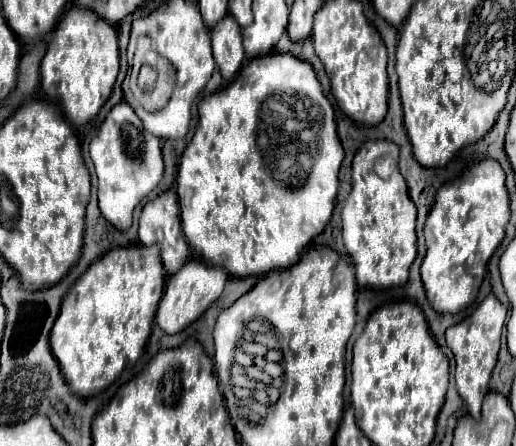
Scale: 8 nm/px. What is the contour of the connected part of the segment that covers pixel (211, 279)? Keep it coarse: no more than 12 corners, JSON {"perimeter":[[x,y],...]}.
{"perimeter":[[187,260],[165,286],[157,326],[181,332],[221,296],[227,272]]}

